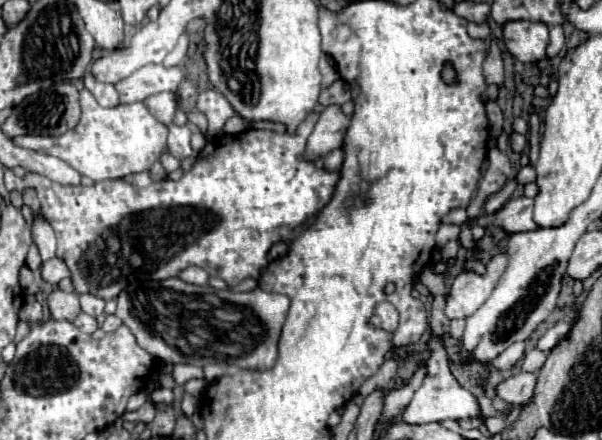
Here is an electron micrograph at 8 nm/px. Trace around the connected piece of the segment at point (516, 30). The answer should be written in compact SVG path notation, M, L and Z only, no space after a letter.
M524 20L504 24L504 44L508 52L524 64L546 58L548 42L550 38L546 24L524 22Z

